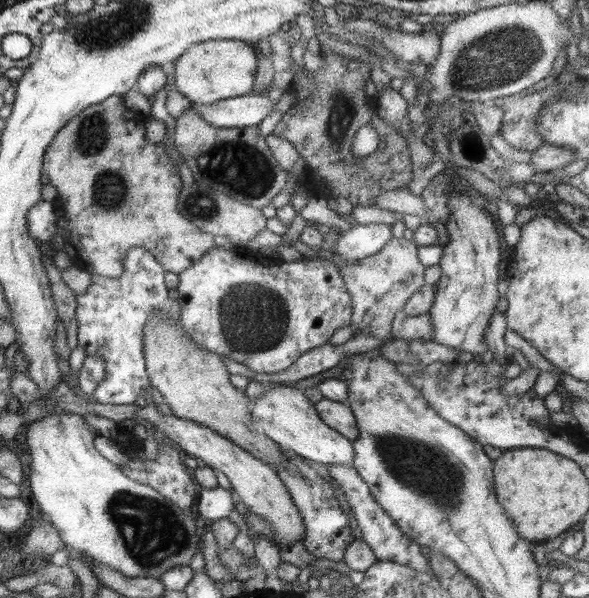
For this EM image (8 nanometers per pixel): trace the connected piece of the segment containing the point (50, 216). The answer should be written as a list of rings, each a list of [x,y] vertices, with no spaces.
[[[40,201],[30,208],[27,214],[27,225],[39,246],[55,236],[57,216],[53,201]]]

